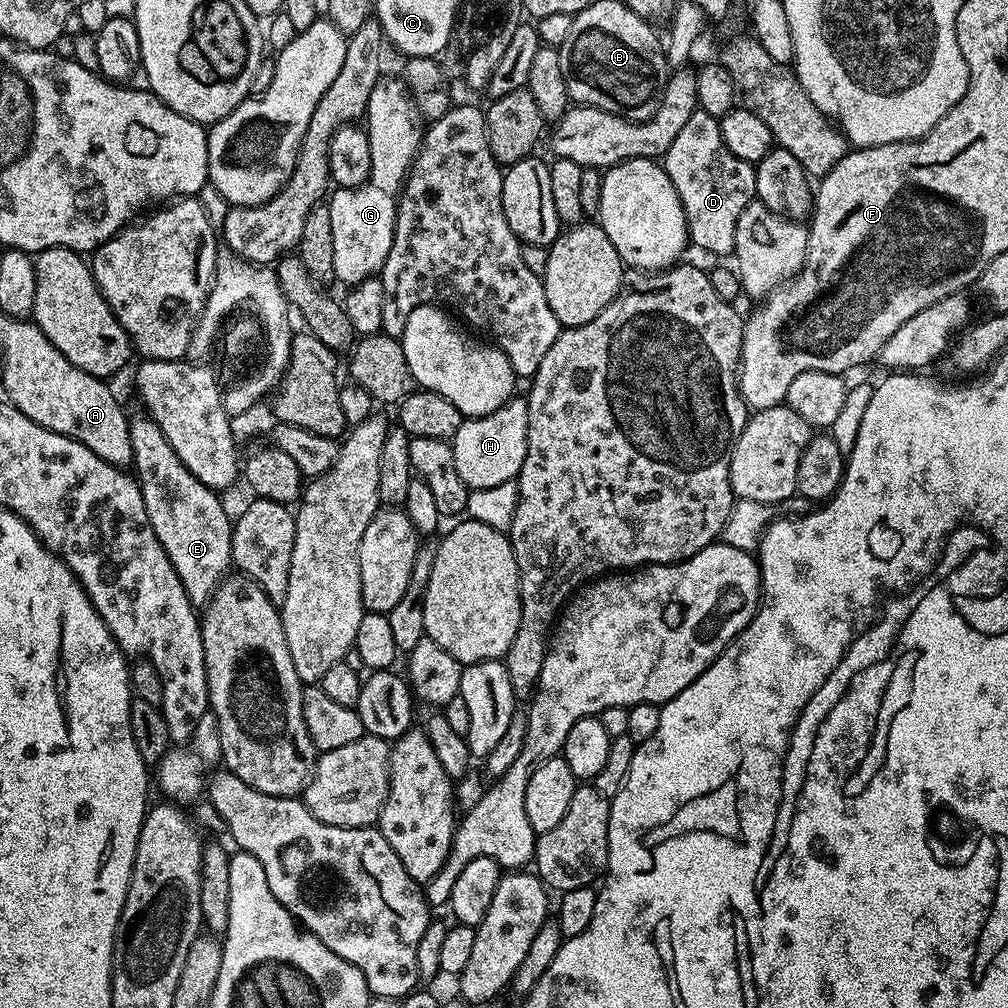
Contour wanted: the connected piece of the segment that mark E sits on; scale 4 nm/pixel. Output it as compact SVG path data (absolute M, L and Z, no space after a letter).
M133 415L128 421L131 467L136 468L134 479L140 486L142 502L146 502L150 526L154 526L154 534L158 534L158 542L162 542L162 550L189 602L193 606L207 605L232 564L233 517L228 517L223 502L216 497L219 495L186 470L182 458L166 442L166 434L162 434L151 416L139 415Z

